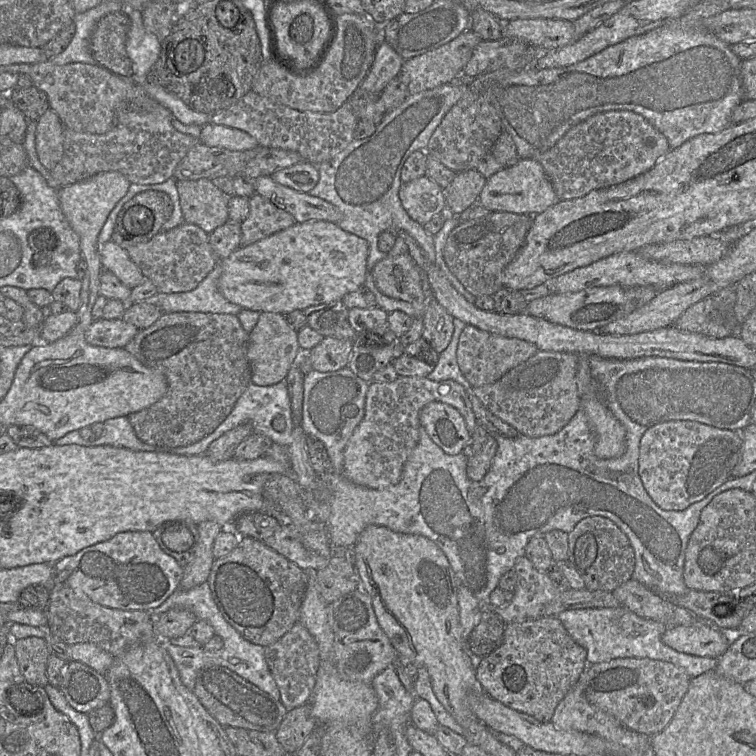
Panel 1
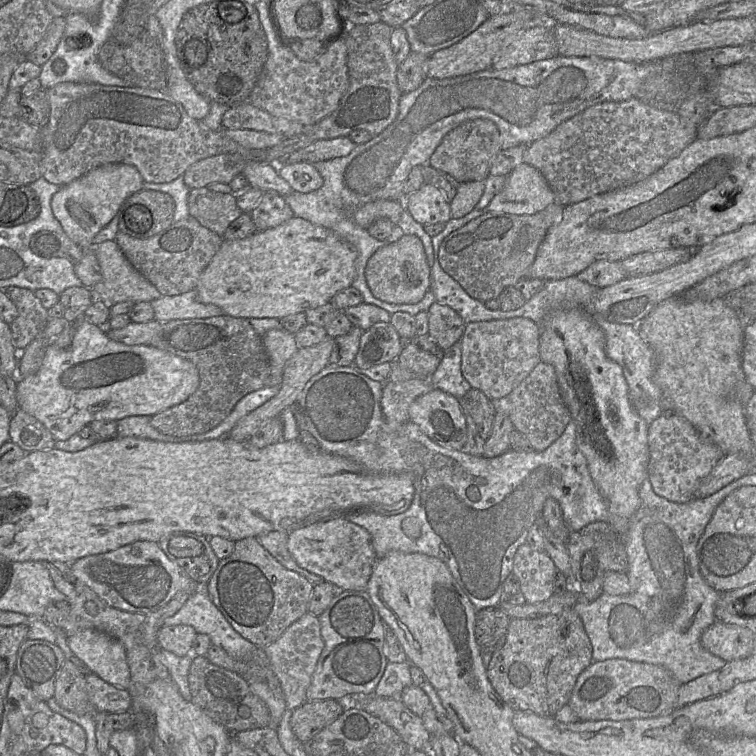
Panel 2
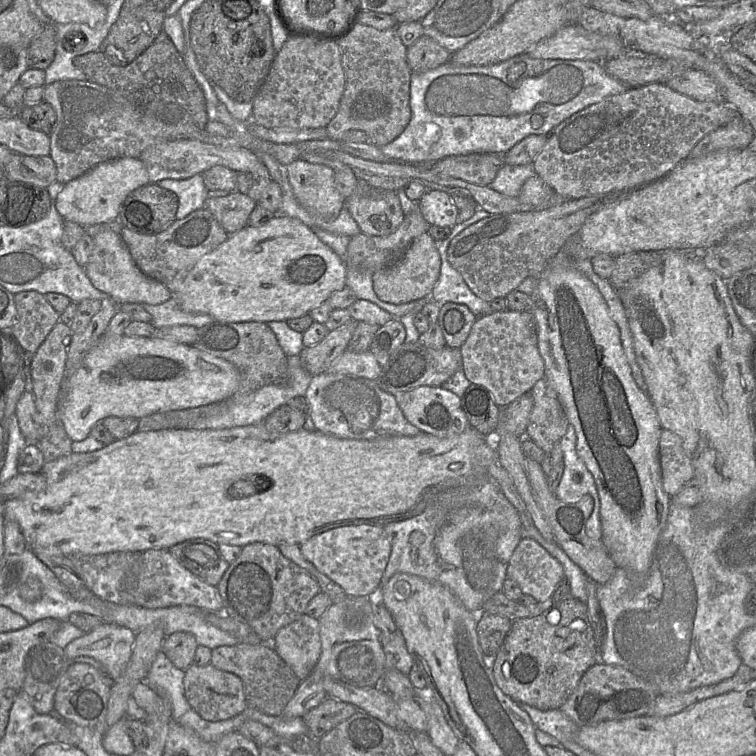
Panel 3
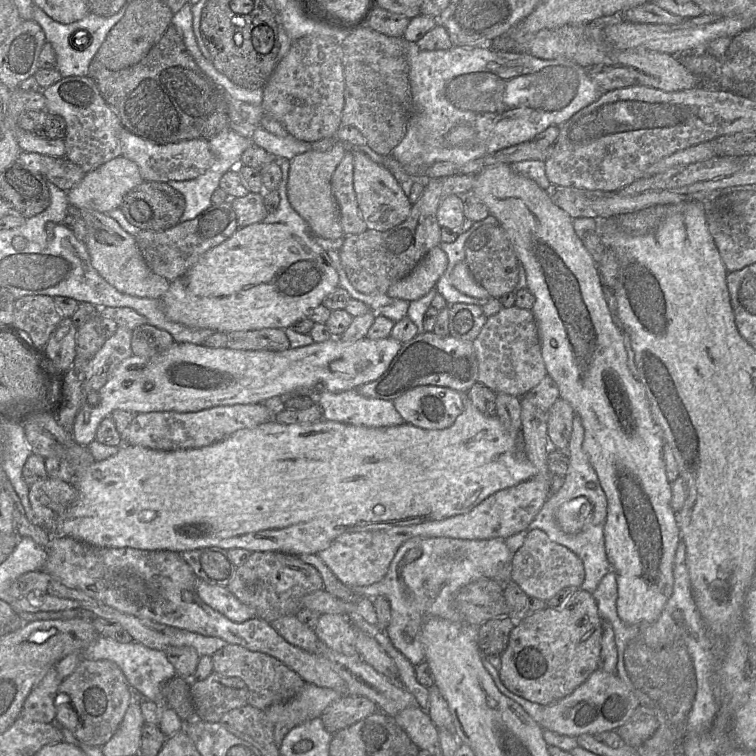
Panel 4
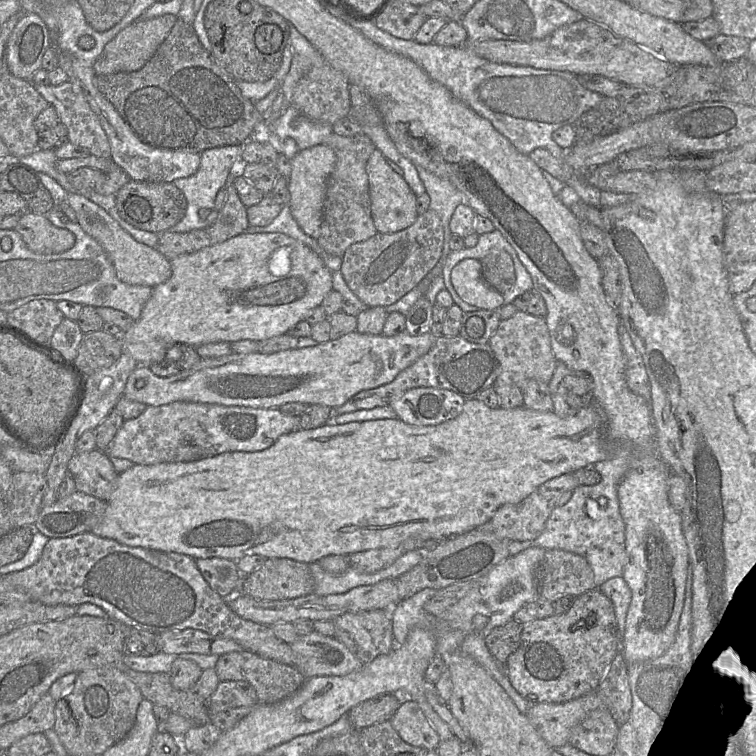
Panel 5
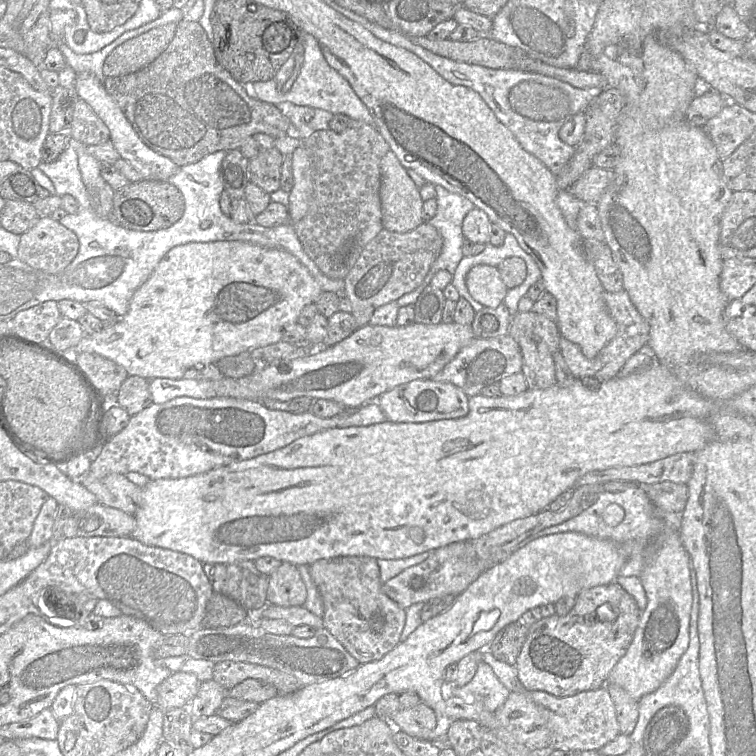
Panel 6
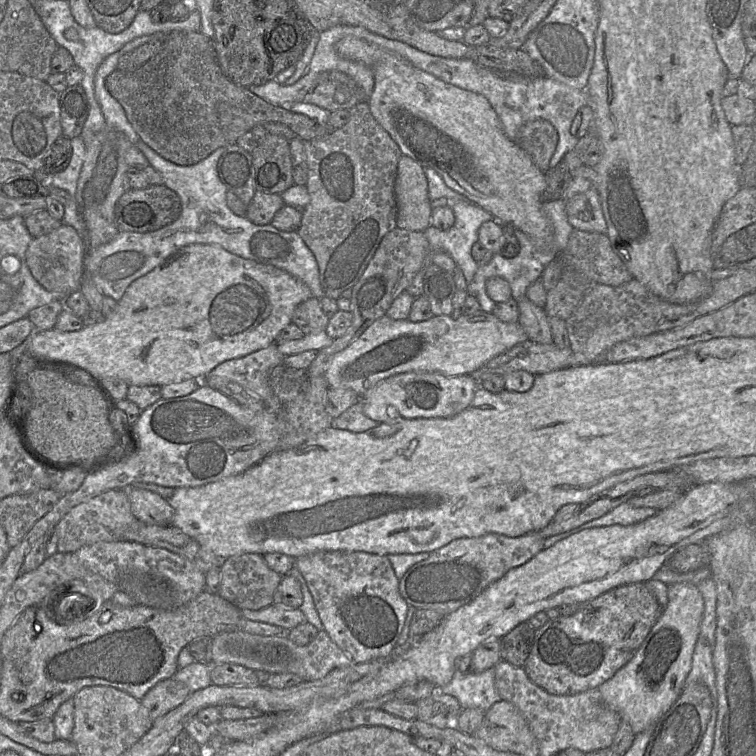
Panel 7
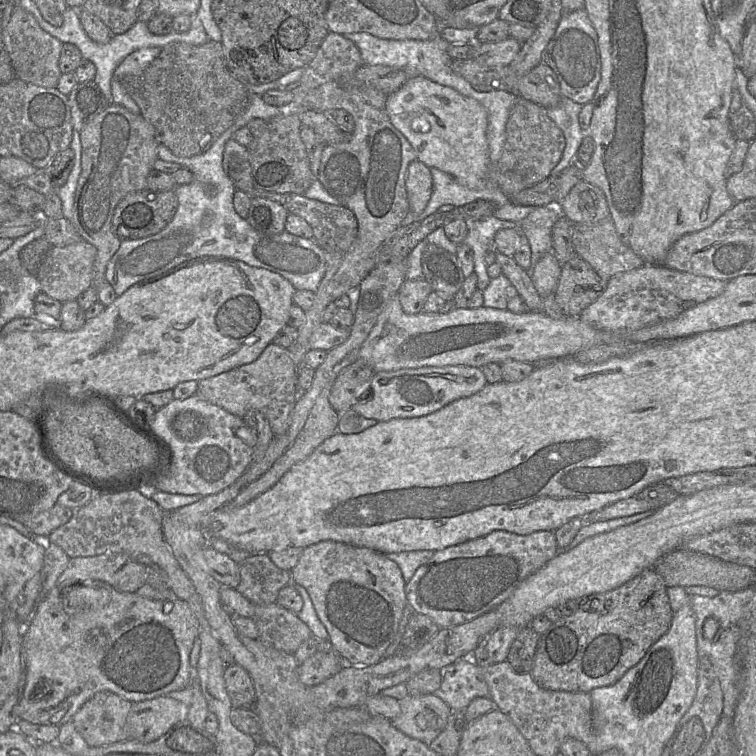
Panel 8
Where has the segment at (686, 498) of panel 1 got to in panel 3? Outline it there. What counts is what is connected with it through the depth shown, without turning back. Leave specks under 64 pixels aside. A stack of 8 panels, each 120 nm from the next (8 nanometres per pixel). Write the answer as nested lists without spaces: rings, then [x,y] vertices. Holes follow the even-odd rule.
[[[667,429],[661,431],[659,458],[662,487],[672,499],[695,476],[694,468],[681,438]]]

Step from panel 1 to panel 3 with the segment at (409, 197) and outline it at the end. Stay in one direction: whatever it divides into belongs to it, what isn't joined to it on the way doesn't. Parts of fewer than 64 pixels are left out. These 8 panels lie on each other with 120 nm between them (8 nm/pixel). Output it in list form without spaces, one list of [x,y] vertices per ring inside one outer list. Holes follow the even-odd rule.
[[[426,190],[418,200],[417,207],[432,226],[452,228],[456,224],[459,210],[444,191]]]

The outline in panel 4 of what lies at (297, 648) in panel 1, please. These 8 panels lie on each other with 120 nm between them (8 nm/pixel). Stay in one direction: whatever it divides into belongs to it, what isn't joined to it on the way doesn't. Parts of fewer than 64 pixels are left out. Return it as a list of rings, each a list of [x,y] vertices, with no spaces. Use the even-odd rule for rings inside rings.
[[[296,615],[284,616],[271,623],[275,631],[289,644],[315,653],[320,642],[314,629],[301,623]]]

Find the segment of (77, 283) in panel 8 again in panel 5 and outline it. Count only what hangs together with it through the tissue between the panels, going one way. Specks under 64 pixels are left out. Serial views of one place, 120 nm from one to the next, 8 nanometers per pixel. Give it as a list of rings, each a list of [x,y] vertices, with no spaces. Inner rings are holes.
[[[28,212],[21,217],[15,230],[27,247],[37,254],[58,254],[75,244],[72,232],[54,226],[44,215]]]

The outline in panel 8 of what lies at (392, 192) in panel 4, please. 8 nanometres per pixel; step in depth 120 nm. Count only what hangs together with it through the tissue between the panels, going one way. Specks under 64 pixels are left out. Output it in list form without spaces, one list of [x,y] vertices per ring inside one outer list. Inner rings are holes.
[[[414,160],[408,166],[405,184],[409,211],[421,213],[432,195],[430,168],[419,160]]]

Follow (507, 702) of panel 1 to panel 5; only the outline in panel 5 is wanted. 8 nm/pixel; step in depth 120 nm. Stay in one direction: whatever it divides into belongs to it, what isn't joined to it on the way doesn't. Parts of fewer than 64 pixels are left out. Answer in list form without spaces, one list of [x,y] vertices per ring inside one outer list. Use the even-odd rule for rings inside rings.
[[[598,588],[576,597],[571,608],[561,614],[547,618],[536,618],[523,624],[521,642],[505,664],[506,675],[515,690],[531,703],[559,703],[596,691],[610,664],[622,650],[622,640],[617,626],[612,601]]]

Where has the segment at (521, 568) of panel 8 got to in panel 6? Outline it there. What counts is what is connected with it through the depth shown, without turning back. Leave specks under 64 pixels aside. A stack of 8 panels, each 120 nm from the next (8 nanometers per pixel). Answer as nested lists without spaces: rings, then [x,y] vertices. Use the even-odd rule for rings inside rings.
[[[458,541],[431,552],[428,558],[414,566],[404,569],[395,577],[382,584],[382,591],[403,609],[415,603],[445,596],[458,596],[482,573],[480,560],[476,557],[472,544]]]

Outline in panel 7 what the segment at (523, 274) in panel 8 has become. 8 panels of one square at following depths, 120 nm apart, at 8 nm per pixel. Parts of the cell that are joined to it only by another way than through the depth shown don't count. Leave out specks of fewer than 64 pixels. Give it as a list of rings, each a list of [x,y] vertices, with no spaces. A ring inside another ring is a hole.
[[[526,296],[518,302],[518,324],[528,336],[528,340],[540,344],[551,344],[552,333],[548,323],[548,316],[544,308],[531,302]]]

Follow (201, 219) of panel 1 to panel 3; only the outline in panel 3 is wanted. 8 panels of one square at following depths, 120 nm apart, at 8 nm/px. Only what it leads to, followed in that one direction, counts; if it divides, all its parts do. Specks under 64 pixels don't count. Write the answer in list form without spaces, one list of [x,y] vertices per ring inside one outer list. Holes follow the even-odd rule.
[[[233,191],[224,197],[208,197],[204,208],[209,210],[228,235],[247,226],[257,202],[247,194]]]

